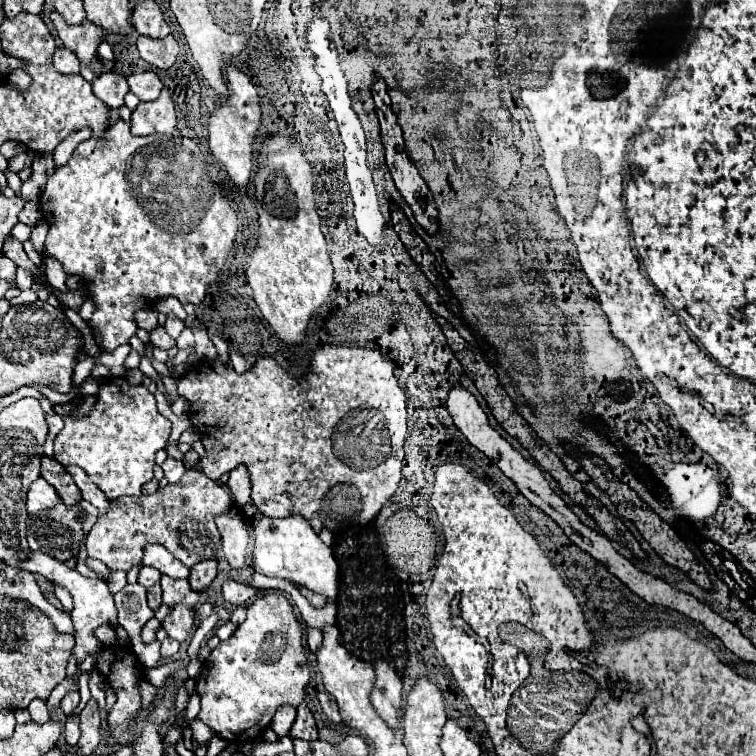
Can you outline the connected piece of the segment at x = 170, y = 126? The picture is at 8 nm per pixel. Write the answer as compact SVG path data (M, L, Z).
M166 89L160 93L156 101L138 103L138 107L132 111L130 129L134 135L172 135L176 131L176 111Z

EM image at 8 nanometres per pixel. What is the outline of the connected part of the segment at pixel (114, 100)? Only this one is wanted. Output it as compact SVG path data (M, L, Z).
M102 73L92 83L94 95L98 95L110 109L124 105L124 95L128 93L128 83L124 75L118 73Z

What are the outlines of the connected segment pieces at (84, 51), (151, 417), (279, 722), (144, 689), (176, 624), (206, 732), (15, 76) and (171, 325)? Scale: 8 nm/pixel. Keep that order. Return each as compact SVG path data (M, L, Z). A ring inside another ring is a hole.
M56 11L50 15L50 19L52 19L52 23L56 23L54 27L56 27L58 37L62 39L64 47L74 51L82 65L88 65L96 55L96 47L102 41L104 31L100 27L92 25L90 21L84 21L82 25L72 27Z
M108 379L102 381L100 391L96 395L96 405L94 409L82 417L82 419L70 419L64 417L64 429L56 435L54 439L54 457L62 465L78 465L86 471L90 481L98 485L110 501L124 497L124 495L140 495L140 487L148 483L154 467L154 455L156 451L166 447L166 441L170 437L172 423L166 419L158 409L156 409L156 399L154 395L144 387L130 387L126 379Z
M282 705L282 707L276 711L270 727L276 731L278 737L284 737L284 735L290 733L294 721L296 721L296 707L292 707L292 705Z
M142 679L142 681L140 681L140 695L142 709L148 710L158 695L158 689L147 680Z
M176 605L172 607L170 615L162 621L162 627L166 629L168 637L184 643L194 631L194 611L184 605Z
M198 717L192 719L192 733L199 745L208 743L215 735L214 732L205 725Z
M14 69L8 75L8 83L18 91L26 91L32 85L32 77L24 69Z
M170 313L170 317L168 317L168 319L166 319L166 323L164 323L164 329L166 329L166 333L168 333L172 339L176 339L176 337L182 333L184 323L182 323L176 315L172 315L172 313Z

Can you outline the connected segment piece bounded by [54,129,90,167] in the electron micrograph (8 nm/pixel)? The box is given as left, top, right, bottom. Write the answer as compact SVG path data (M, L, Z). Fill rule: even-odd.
M82 129L72 133L66 141L62 141L56 149L54 149L54 163L56 167L62 167L62 163L68 163L68 159L72 157L72 151L76 149L76 145L80 143L80 139L90 139L90 129Z

